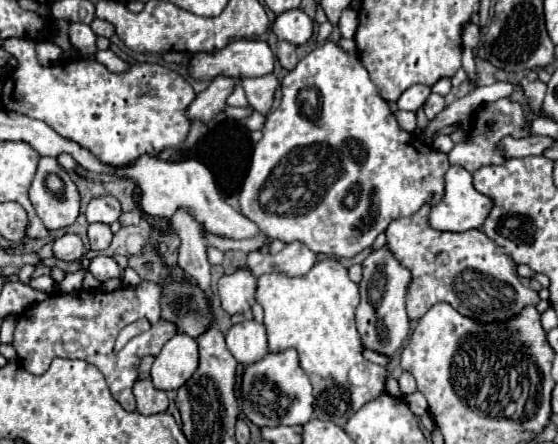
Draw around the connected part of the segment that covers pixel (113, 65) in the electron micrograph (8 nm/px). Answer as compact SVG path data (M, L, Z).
M107 49L107 51L97 51L97 53L95 53L95 61L97 61L97 63L103 63L111 73L123 73L125 69L129 69L129 63L123 61L121 57L117 57L111 49Z

